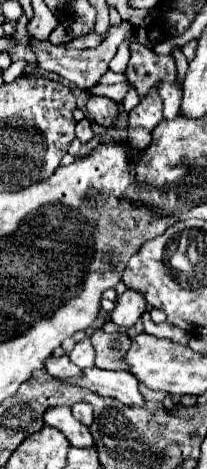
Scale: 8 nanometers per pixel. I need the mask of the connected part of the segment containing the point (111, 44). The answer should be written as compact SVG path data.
M122 22L120 26L110 28L108 38L106 38L98 48L88 48L88 50L66 50L66 48L62 48L62 46L50 44L50 40L40 42L40 40L36 40L36 38L30 38L30 40L28 40L28 46L30 46L30 50L36 54L38 64L40 64L46 72L54 72L54 74L58 74L58 76L62 76L62 78L74 82L74 84L80 86L82 90L88 90L88 88L96 86L96 84L98 84L98 78L108 70L108 62L114 58L118 44L126 38L126 34L128 34L130 30L132 30L132 24Z

